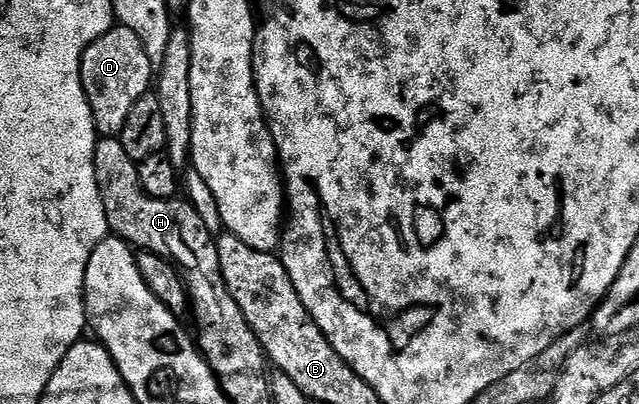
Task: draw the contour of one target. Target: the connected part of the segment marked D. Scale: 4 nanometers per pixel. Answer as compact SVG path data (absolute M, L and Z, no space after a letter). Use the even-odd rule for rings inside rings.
M115 24L86 49L82 57L82 83L99 135L121 135L132 104L151 89L155 78L156 68L148 60L148 52L144 52L144 44L140 44L132 28Z

